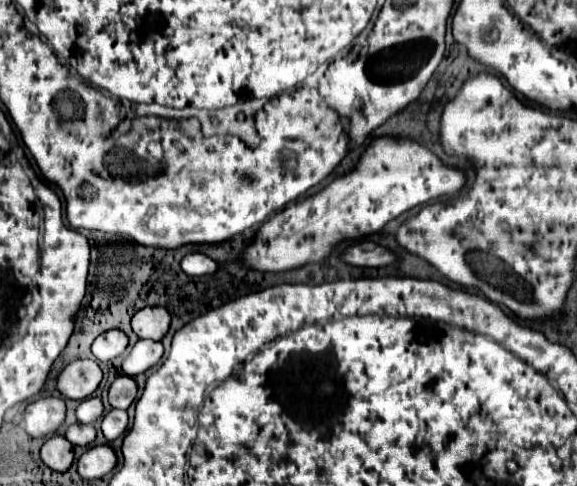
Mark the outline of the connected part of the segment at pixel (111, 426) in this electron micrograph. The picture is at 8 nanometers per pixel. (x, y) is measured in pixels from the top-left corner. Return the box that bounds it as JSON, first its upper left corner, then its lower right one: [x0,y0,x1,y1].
[102,409,128,441]

